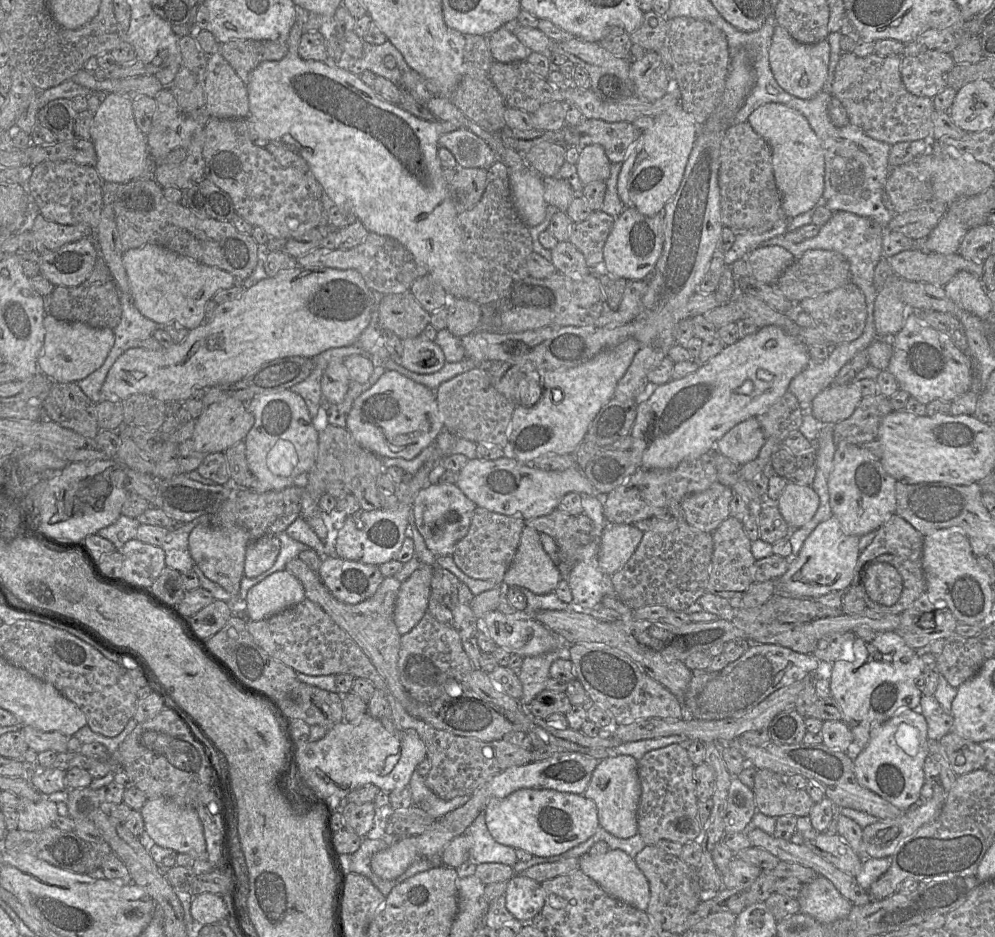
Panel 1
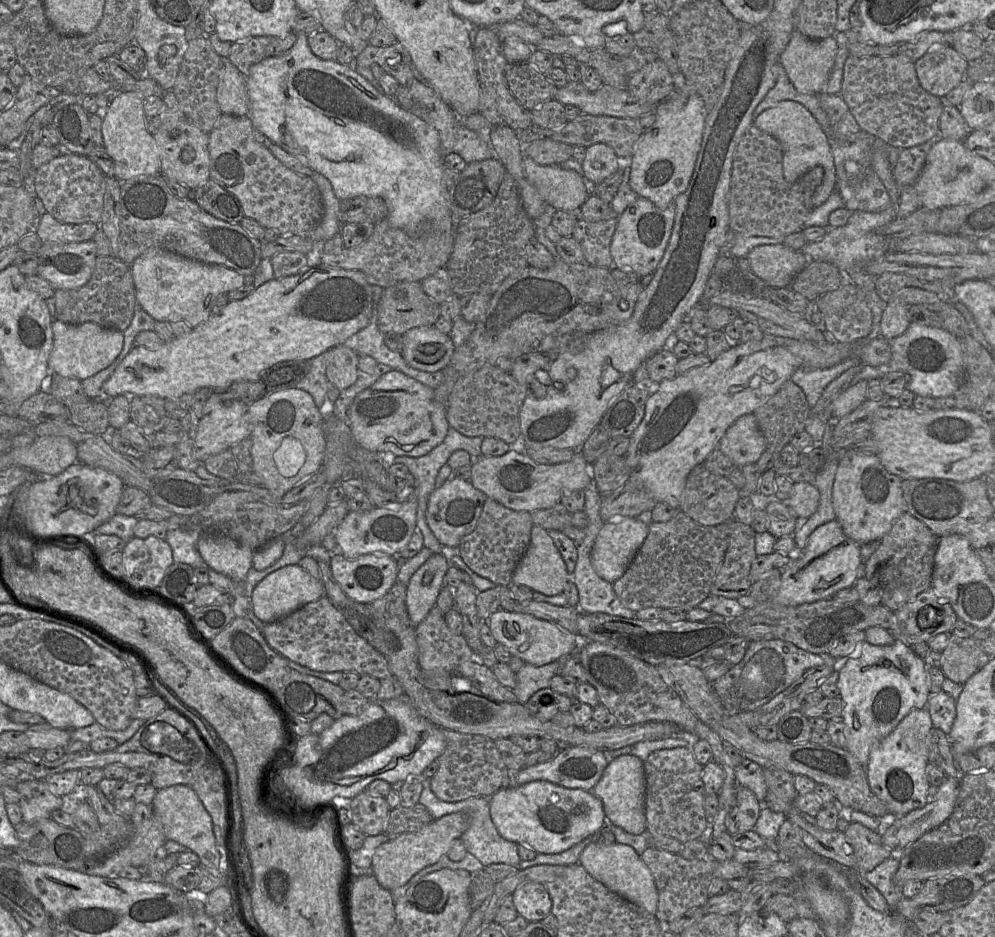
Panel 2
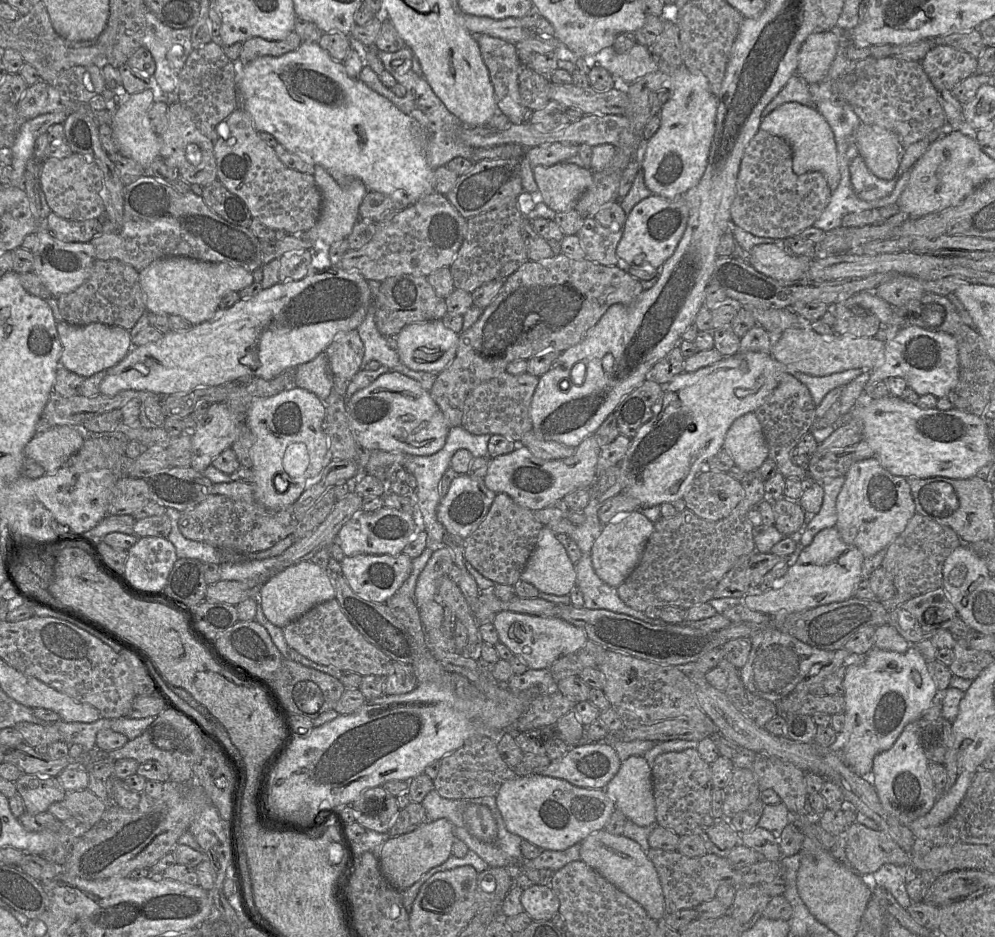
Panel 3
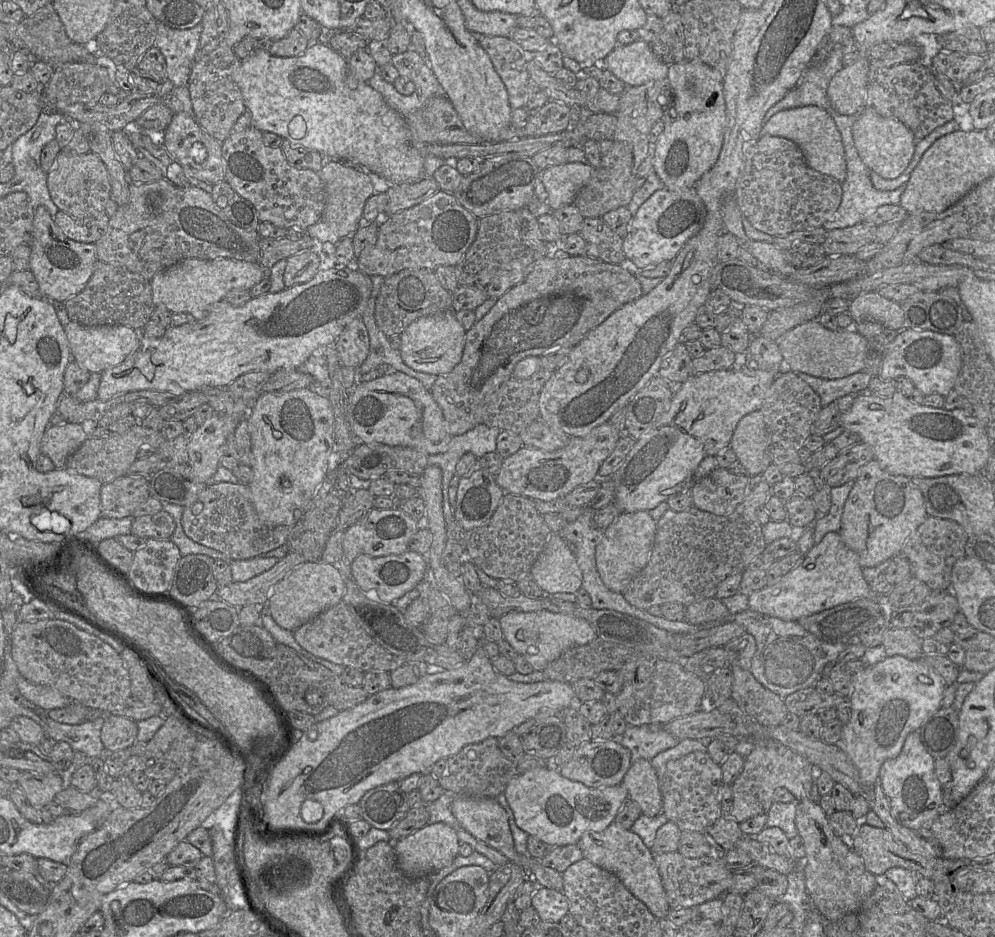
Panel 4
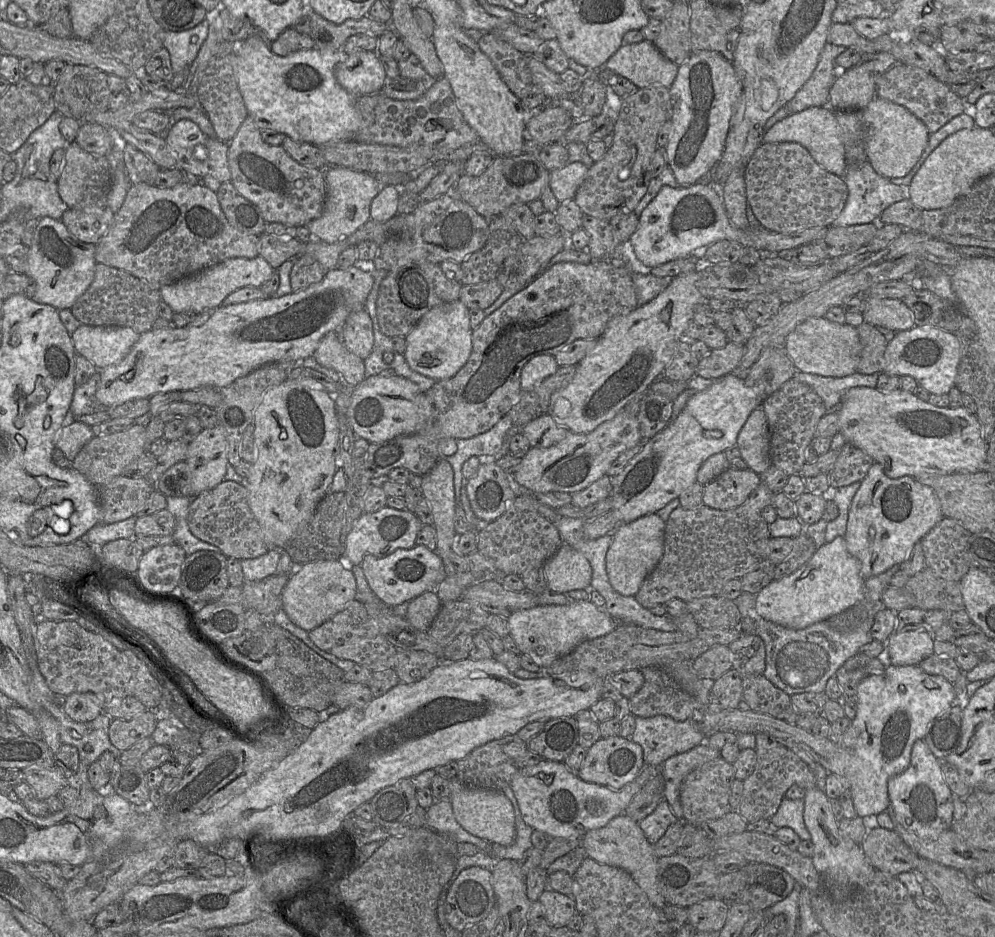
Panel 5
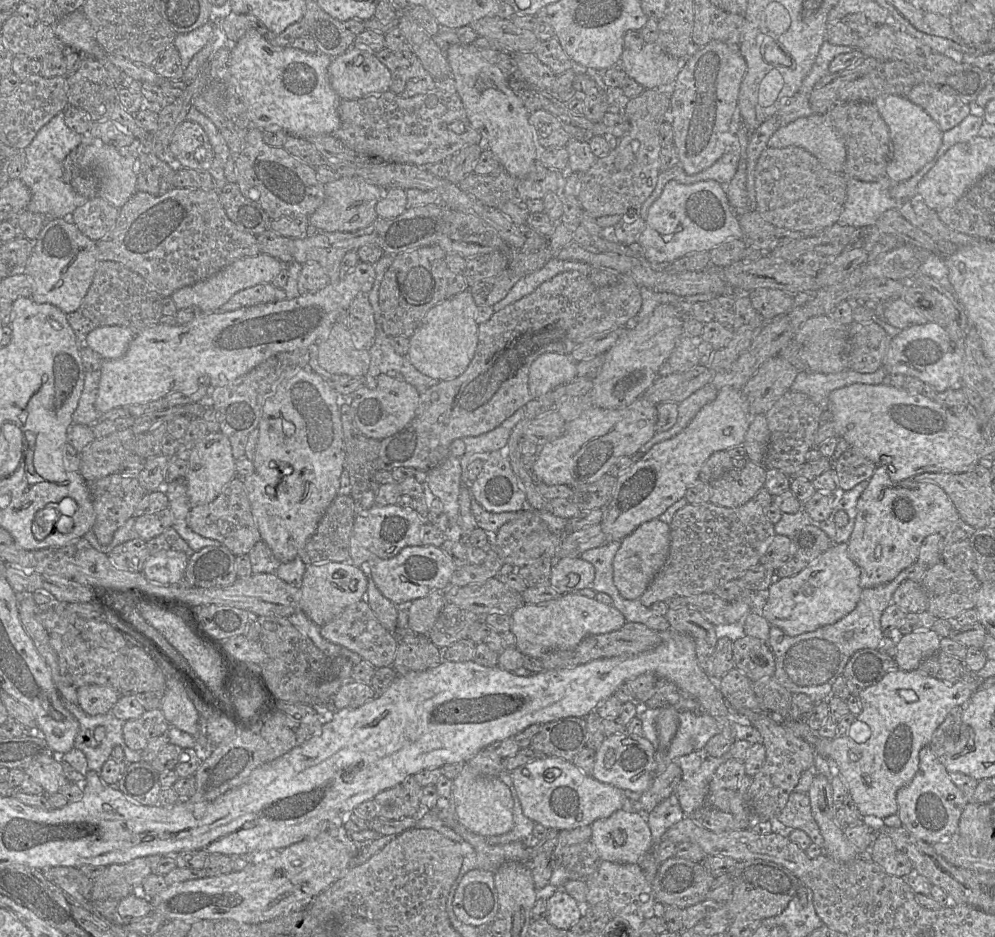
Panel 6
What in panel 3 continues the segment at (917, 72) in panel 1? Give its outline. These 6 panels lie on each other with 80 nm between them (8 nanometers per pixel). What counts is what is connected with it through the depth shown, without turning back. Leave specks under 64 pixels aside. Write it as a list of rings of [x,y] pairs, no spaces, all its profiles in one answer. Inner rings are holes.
[[[935,45],[921,61],[924,72],[938,92],[952,91],[976,73],[977,58],[947,45]]]

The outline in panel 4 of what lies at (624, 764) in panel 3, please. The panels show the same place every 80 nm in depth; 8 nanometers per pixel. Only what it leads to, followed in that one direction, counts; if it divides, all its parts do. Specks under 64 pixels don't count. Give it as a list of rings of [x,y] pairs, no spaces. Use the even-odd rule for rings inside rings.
[[[634,760],[621,784],[628,791],[628,799],[640,806],[643,815],[654,817],[662,812],[659,779],[649,760]]]

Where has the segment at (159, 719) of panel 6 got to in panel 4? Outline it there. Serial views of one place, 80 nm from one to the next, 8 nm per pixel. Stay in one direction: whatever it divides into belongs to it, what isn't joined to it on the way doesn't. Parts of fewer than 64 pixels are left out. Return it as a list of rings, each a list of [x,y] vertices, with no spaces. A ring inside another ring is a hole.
[[[106,714],[101,729],[101,741],[108,752],[131,747],[137,741],[137,722],[118,715]]]

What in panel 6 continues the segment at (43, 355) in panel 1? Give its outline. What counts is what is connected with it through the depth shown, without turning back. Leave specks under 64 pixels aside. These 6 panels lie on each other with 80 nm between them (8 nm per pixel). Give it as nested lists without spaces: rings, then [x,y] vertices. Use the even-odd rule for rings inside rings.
[[[98,326],[88,333],[85,345],[103,360],[114,360],[126,352],[135,335],[135,331],[125,326]]]

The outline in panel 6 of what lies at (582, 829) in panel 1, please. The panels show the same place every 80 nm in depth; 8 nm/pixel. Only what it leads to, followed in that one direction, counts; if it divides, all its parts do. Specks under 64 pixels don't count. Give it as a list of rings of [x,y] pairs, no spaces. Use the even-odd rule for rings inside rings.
[[[547,756],[522,765],[510,772],[523,813],[535,823],[559,832],[591,825],[615,811],[628,807],[629,794],[613,785],[585,774],[572,761]],[[558,768],[560,775],[552,782],[545,779],[547,770]]]

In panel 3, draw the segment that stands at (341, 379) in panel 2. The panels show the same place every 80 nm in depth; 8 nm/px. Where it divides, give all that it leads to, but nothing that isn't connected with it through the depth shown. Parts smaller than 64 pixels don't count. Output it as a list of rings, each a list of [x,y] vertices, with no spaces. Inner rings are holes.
[[[358,329],[341,334],[326,351],[329,369],[335,377],[351,380],[361,370],[364,344]]]

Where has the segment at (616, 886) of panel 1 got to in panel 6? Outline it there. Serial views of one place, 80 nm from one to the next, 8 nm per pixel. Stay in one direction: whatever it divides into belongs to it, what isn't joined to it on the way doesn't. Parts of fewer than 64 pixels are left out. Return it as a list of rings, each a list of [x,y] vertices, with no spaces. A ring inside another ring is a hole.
[[[628,807],[619,809],[607,818],[601,818],[591,824],[590,840],[595,845],[601,861],[614,863],[639,864],[647,880],[653,884],[658,864],[650,855],[653,847],[651,831],[643,812]]]

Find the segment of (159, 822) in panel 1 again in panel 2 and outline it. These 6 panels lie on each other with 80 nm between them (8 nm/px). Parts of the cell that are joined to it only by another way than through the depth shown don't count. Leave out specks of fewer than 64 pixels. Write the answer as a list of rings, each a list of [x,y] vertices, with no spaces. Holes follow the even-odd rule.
[[[174,785],[157,790],[151,806],[154,816],[162,825],[167,840],[174,841],[196,853],[200,858],[200,863],[207,868],[219,870],[221,853],[213,833],[211,817],[191,786]]]

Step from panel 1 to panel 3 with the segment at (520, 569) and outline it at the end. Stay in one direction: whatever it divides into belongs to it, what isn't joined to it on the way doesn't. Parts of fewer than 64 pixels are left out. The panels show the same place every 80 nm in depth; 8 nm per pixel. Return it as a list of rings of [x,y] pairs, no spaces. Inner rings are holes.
[[[543,526],[520,580],[531,583],[544,593],[569,595],[576,584],[574,566],[555,534]]]

